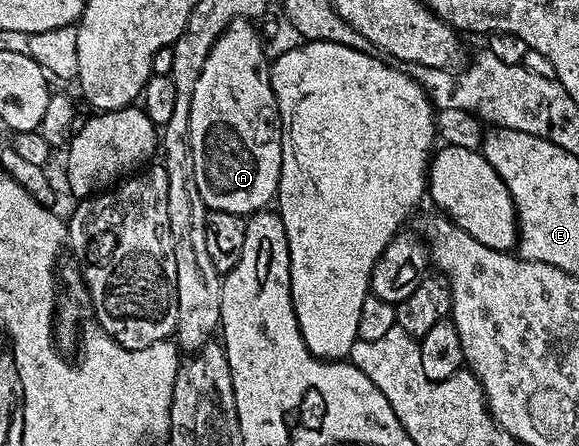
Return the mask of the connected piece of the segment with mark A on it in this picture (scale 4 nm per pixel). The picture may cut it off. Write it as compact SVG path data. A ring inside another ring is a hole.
M237 19L221 33L201 69L201 77L197 77L197 89L193 89L193 105L189 109L189 141L197 193L201 193L208 212L250 217L276 198L281 177L283 125L279 121L279 106L270 78L265 74L265 63L263 67L263 48L265 42L256 24Z

